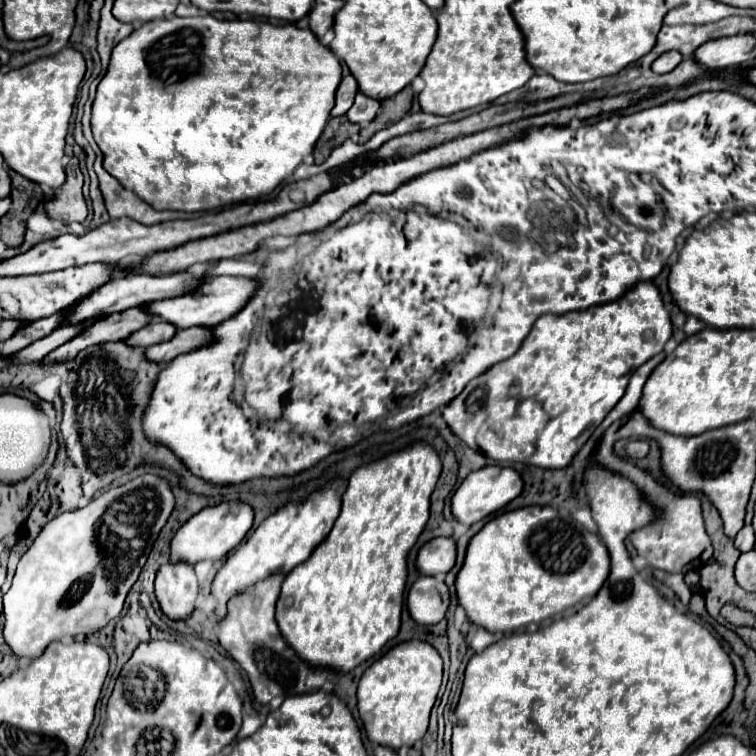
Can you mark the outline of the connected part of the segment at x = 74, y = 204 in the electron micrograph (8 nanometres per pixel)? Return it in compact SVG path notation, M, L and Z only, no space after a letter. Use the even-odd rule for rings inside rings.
M65 180L55 198L47 202L45 212L63 222L83 222L87 218L87 206L83 198L83 180Z

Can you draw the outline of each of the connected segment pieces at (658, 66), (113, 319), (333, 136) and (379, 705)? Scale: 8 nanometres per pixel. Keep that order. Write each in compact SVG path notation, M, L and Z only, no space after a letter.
M671 50L671 52L661 54L661 56L653 62L651 70L653 70L655 74L667 74L667 72L675 70L675 68L679 66L679 62L681 62L681 54L675 52L675 50Z
M141 306L129 308L125 312L117 312L113 316L105 316L101 320L95 320L81 334L77 334L75 338L71 338L69 342L59 346L57 350L53 350L41 364L43 366L53 366L57 362L75 358L79 352L83 352L89 346L125 340L131 332L145 326L147 322L149 322L149 316L145 316L145 312L141 312Z
M345 116L331 118L329 124L325 126L321 138L315 144L315 150L313 150L315 164L323 164L331 156L331 152L339 144L343 144L347 138L351 138L355 132L357 132L357 126L353 126Z
M419 640L403 642L373 662L365 670L357 690L359 714L367 738L395 752L401 746L413 748L429 728L431 708L441 688L441 668L443 662L439 652L431 644Z

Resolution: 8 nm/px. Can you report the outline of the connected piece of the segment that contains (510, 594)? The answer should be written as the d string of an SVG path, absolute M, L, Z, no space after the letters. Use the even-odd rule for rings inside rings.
M527 506L505 512L489 520L469 542L463 568L457 574L457 602L465 608L467 618L491 634L517 630L527 624L539 624L565 608L593 596L609 576L609 554L597 534L587 532L571 516L561 516L551 506Z

